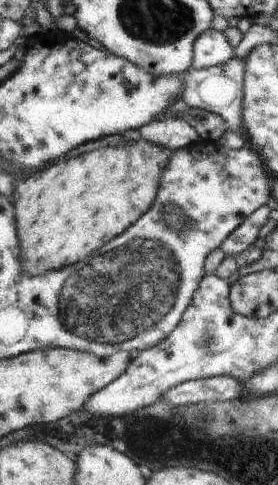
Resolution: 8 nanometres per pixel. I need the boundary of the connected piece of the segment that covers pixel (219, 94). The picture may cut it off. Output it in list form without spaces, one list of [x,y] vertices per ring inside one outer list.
[[[233,56],[230,62],[208,69],[195,70],[190,68],[182,73],[182,100],[188,107],[203,109],[214,114],[218,114],[230,131],[237,132],[244,136],[244,122],[242,122],[242,108],[244,108],[243,96],[243,79],[244,79],[244,62]]]

